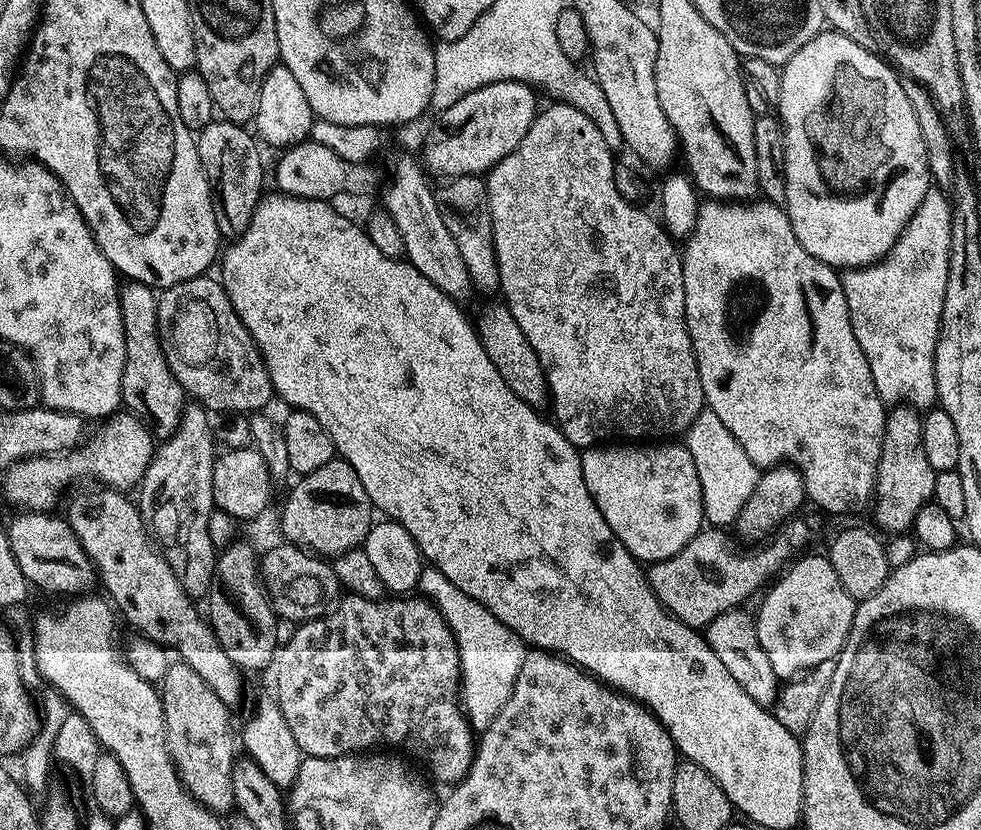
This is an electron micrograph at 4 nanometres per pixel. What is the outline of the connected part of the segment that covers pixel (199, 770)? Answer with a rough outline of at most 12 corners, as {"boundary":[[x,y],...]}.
{"boundary":[[183,662],[159,685],[170,758],[217,814],[236,807],[233,713]]}

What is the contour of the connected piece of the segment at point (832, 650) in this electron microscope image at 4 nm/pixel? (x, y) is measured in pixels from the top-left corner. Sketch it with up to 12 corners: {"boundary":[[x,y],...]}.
{"boundary":[[827,555],[763,593],[758,642],[777,678],[844,649],[857,601]]}

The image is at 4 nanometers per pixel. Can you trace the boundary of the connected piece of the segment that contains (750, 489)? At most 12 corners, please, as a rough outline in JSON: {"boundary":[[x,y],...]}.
{"boundary":[[707,410],[688,427],[705,521],[735,525],[761,469]]}

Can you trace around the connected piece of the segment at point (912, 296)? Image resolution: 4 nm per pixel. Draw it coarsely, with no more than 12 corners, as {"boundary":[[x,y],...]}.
{"boundary":[[953,205],[840,277],[885,405],[937,403]]}

